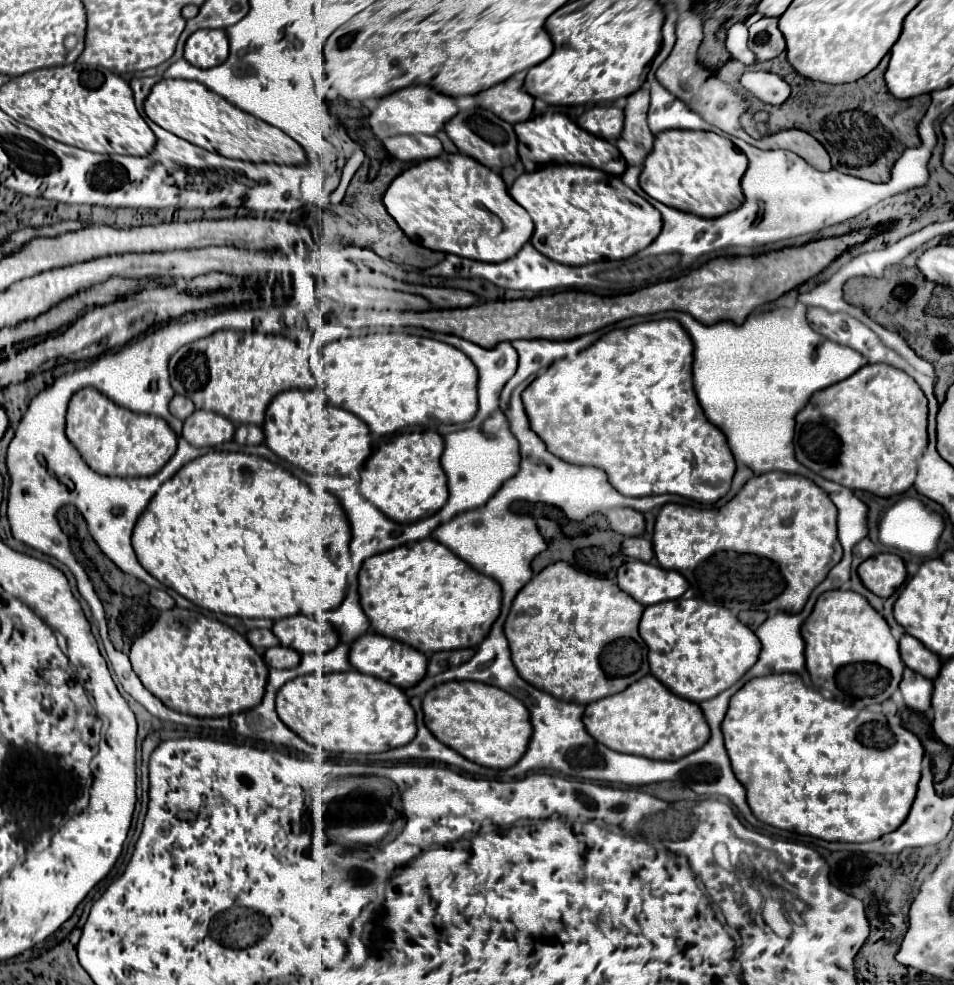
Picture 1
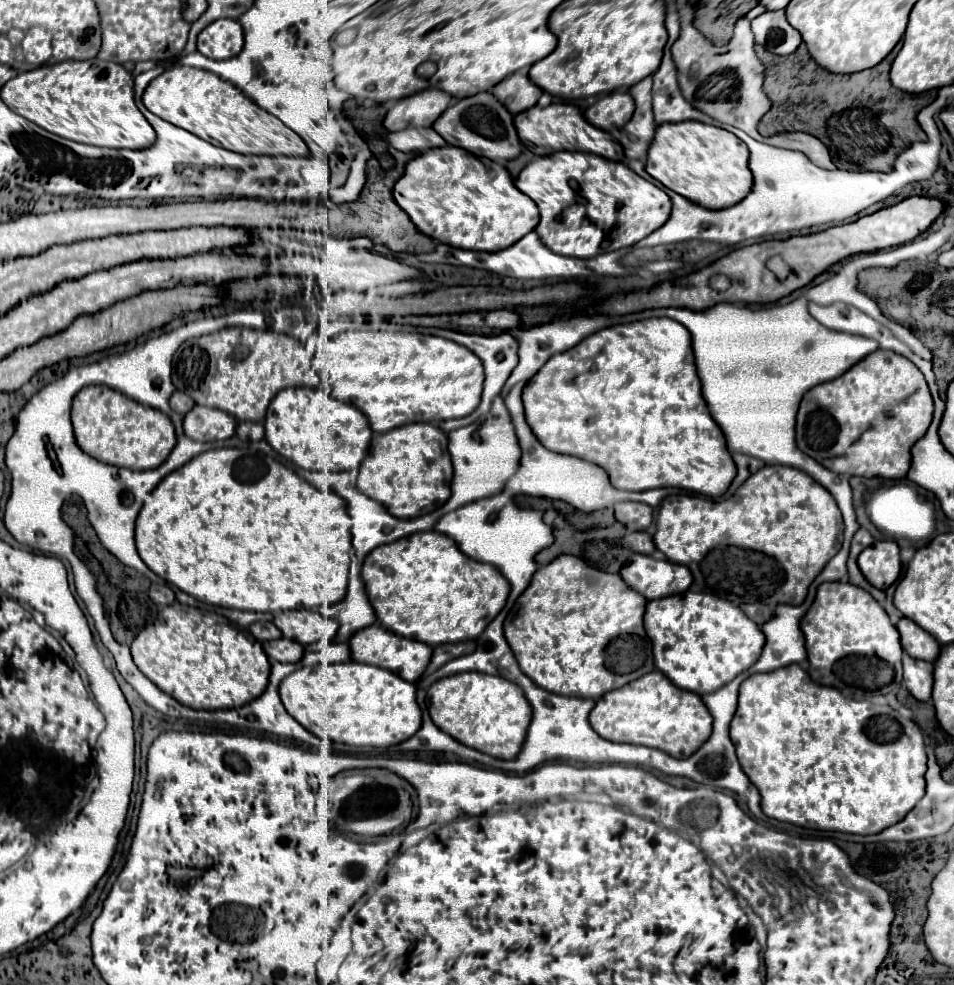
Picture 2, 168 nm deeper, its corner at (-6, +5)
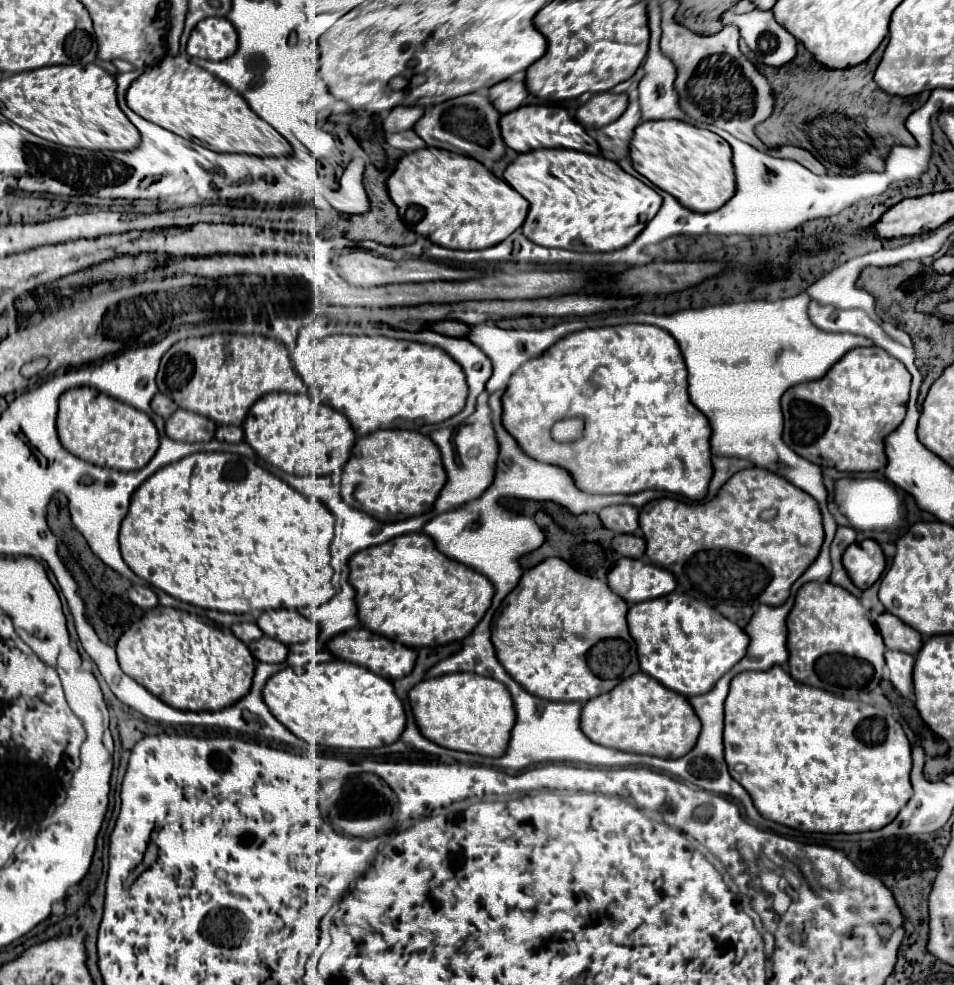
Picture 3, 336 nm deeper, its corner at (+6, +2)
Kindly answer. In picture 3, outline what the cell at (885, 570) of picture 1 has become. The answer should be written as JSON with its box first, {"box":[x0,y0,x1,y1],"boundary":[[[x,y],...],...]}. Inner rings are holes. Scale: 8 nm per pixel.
{"box":[843,539,885,589],"boundary":[[[863,539],[861,543],[847,547],[843,565],[859,589],[869,589],[885,569],[885,555],[877,541]]]}

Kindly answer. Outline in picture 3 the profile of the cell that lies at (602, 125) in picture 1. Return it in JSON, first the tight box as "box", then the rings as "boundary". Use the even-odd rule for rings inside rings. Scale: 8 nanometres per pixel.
{"box":[575,93,627,127],"boundary":[[[597,93],[577,109],[575,117],[579,123],[583,123],[583,127],[603,127],[619,119],[619,115],[623,115],[627,109],[627,103],[627,93]]]}

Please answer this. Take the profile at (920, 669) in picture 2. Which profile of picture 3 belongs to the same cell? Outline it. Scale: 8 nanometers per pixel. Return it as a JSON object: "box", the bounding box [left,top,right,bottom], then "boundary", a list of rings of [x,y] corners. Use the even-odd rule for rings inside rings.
{"box":[885,651,915,697],"boundary":[[[885,651],[885,659],[887,659],[887,667],[891,671],[891,683],[893,687],[903,695],[909,697],[911,695],[911,685],[913,685],[913,663],[915,657],[903,651]]]}

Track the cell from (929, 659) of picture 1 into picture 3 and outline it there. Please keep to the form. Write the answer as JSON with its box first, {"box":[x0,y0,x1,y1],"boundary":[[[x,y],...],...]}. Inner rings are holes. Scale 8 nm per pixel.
{"box":[875,611,923,655],"boundary":[[[885,611],[877,617],[875,623],[877,623],[877,629],[889,649],[905,651],[911,655],[917,655],[917,651],[921,649],[923,635],[919,631],[915,631],[913,627],[909,627],[907,623],[899,621],[895,615]]]}

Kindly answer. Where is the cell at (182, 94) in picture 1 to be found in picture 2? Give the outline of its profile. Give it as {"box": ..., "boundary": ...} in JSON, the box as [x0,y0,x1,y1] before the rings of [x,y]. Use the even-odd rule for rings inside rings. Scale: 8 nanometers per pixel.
{"box":[143,66,309,156],"boundary":[[[173,66],[165,70],[159,80],[147,86],[143,104],[155,116],[199,136],[217,140],[225,150],[239,154],[265,154],[265,156],[309,156],[307,144],[279,118],[259,108],[233,84],[219,76],[187,66]]]}

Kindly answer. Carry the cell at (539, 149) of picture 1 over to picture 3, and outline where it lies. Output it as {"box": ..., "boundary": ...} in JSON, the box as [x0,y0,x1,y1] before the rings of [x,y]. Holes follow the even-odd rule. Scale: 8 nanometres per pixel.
{"box":[499,105,599,155],"boundary":[[[525,105],[501,115],[499,125],[503,141],[517,153],[527,153],[531,149],[541,149],[541,147],[565,147],[591,155],[599,153],[599,145],[595,143],[595,139],[591,139],[581,127],[581,123],[575,121],[567,113],[567,109],[559,105]]]}

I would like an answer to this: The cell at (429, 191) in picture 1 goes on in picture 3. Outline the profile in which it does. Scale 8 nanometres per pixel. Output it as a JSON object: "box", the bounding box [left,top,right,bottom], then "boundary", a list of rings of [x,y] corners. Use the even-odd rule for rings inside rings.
{"box":[387,147,529,249],"boundary":[[[431,147],[403,155],[397,163],[397,169],[387,179],[387,189],[391,199],[399,207],[403,223],[417,235],[447,249],[479,249],[471,245],[501,243],[503,239],[507,239],[507,235],[511,235],[515,229],[521,227],[529,209],[529,203],[511,185],[507,185],[503,179],[497,179],[479,161],[459,153],[431,149]]]}

